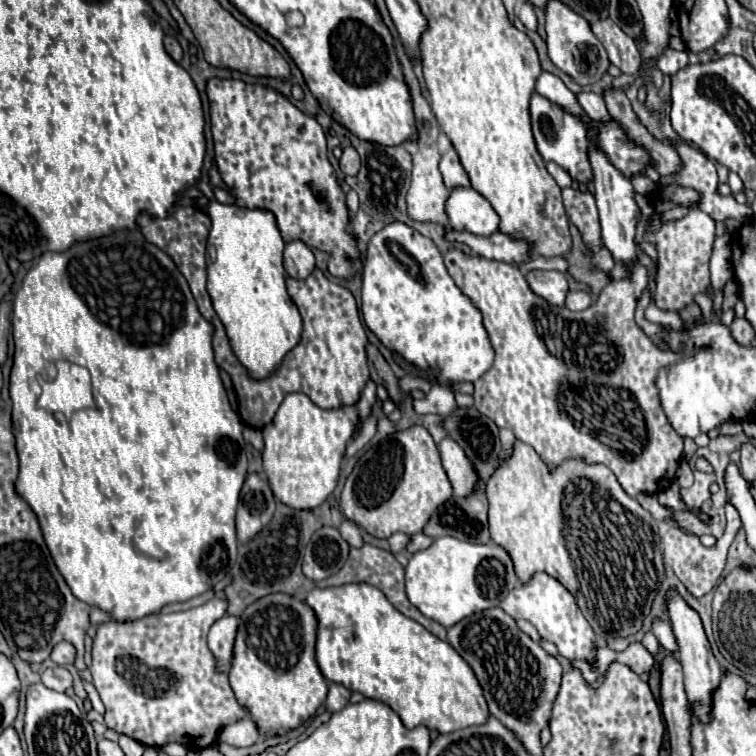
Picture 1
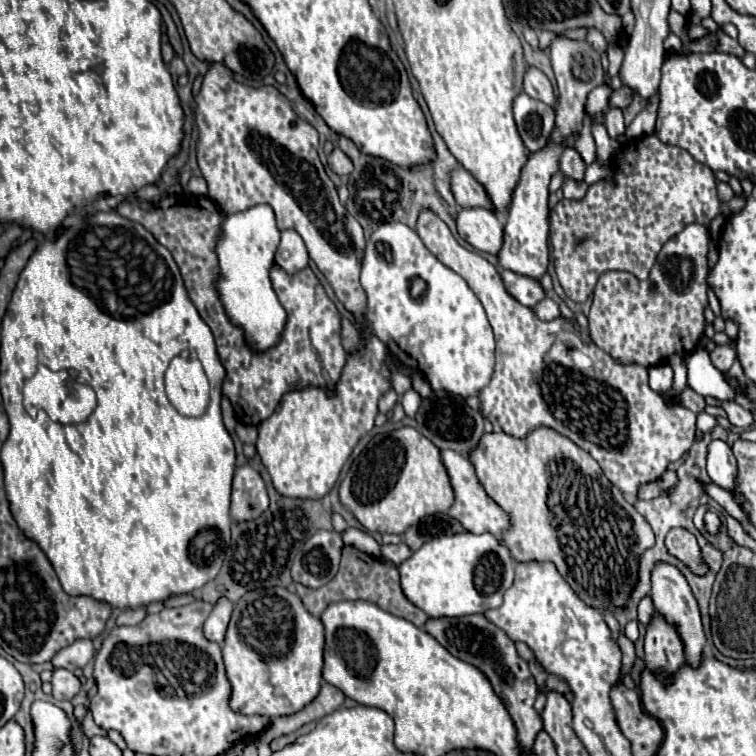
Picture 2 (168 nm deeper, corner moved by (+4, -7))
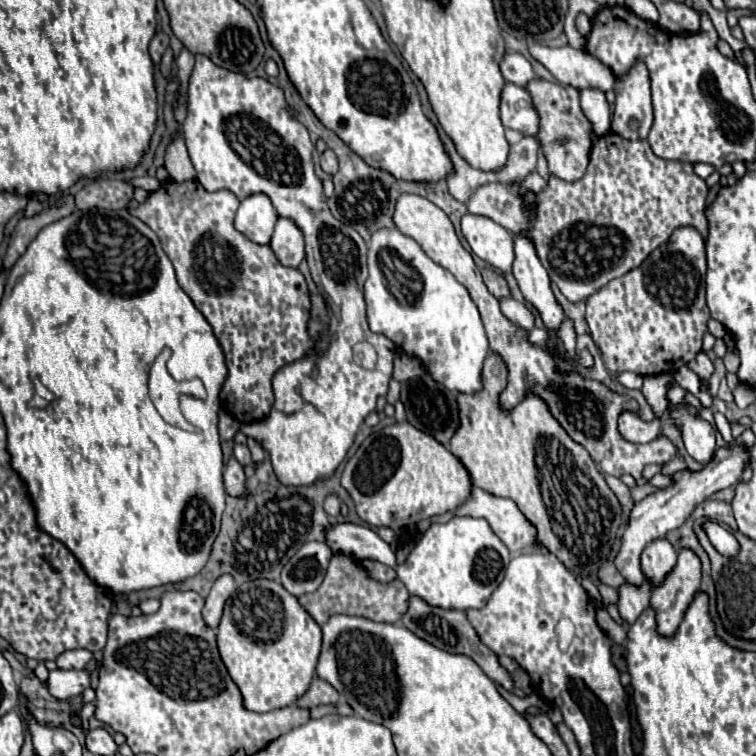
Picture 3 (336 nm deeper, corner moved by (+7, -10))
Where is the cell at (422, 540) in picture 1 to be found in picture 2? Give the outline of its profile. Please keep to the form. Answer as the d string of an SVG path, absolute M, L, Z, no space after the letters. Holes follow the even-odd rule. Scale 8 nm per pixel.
M400 542L396 546L382 546L382 556L392 562L392 564L402 564L404 560L408 560L408 556L412 556L412 550L408 548L408 544Z

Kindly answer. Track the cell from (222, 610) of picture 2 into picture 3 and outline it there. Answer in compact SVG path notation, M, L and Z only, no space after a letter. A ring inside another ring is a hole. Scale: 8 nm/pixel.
M221 575L213 583L213 587L205 599L205 609L203 609L203 619L207 621L209 627L219 625L221 615L223 615L223 605L227 601L227 597L231 597L233 591L235 591L235 581L231 575Z

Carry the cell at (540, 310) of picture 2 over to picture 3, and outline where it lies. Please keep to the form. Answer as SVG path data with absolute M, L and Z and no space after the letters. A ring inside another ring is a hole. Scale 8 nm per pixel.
M505 297L499 299L501 305L501 313L515 325L523 327L523 329L533 329L533 313L519 301L515 301L513 297Z

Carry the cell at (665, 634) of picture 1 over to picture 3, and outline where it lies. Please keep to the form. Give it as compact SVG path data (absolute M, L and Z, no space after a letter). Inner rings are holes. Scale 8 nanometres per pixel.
M745 429L737 439L733 439L729 445L723 445L715 451L713 459L703 465L699 471L691 471L691 469L683 469L671 475L671 483L667 487L661 487L659 491L647 495L645 499L637 501L629 513L629 521L623 529L623 535L619 537L619 553L615 555L613 563L617 567L617 571L631 581L633 585L641 585L643 581L643 571L639 565L639 555L645 549L645 545L649 545L653 539L663 537L667 531L679 529L695 511L695 507L699 503L703 503L707 497L711 497L713 493L727 489L731 485L737 485L741 481L743 469L751 465L751 455L749 455L749 447L753 447L755 443L755 435L751 429Z

